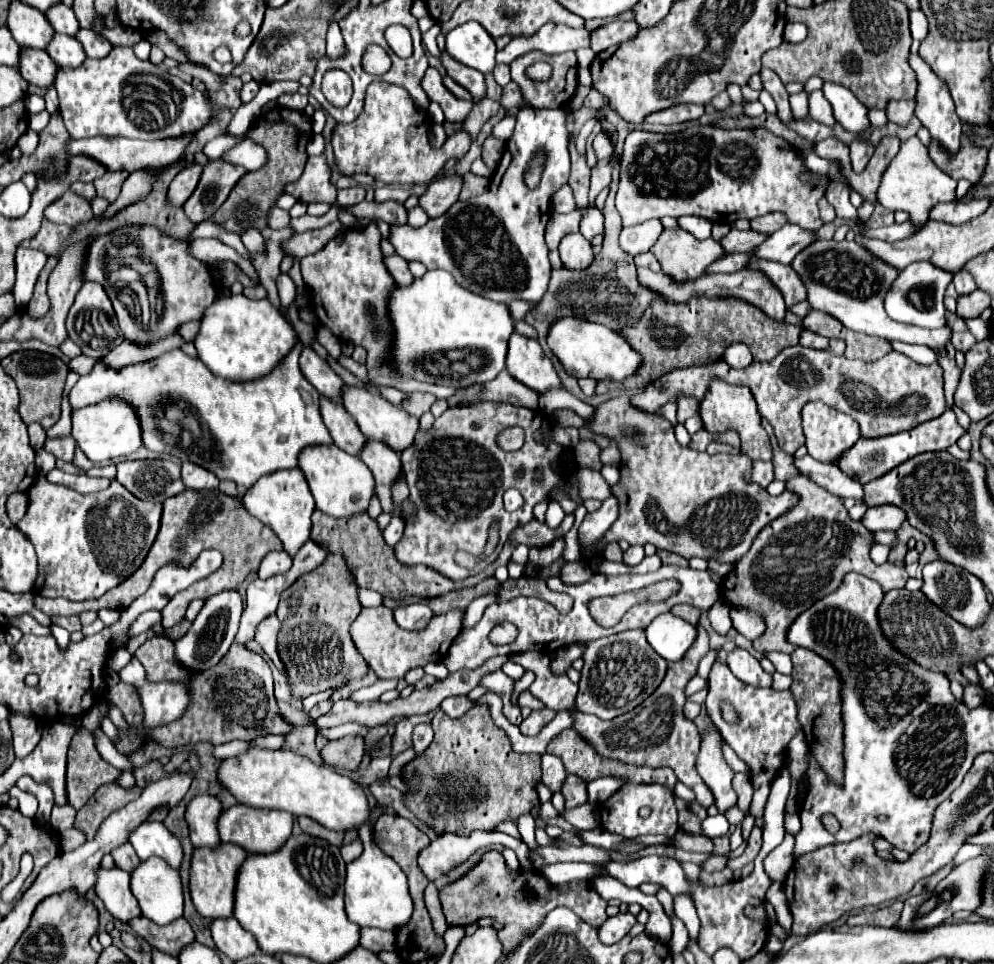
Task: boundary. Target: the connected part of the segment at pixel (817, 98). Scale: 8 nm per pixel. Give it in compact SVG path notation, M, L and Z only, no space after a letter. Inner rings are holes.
M813 90L809 94L809 116L815 118L817 122L823 122L827 126L833 126L835 124L835 118L833 118L833 110L829 106L829 102L825 100L823 92L821 90Z

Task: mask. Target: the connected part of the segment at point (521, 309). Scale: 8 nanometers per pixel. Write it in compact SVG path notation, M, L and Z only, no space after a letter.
M515 300L515 302L511 302L509 304L509 312L513 312L515 314L515 320L521 320L521 318L525 318L525 314L533 308L535 304L533 302L525 302L525 300Z

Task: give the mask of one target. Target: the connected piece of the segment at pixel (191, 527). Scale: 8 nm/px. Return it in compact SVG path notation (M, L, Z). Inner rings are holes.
M185 490L185 492L165 500L159 536L157 536L153 548L149 550L145 562L137 570L137 574L133 574L133 578L121 582L121 586L115 586L113 590L109 590L107 594L103 594L97 600L73 602L73 600L65 600L65 598L53 598L51 600L51 598L37 596L35 604L47 616L71 616L71 614L81 614L85 610L97 612L101 608L123 610L125 606L129 606L137 596L141 596L149 588L153 574L161 566L165 566L165 562L177 562L179 566L191 566L197 560L197 554L201 550L211 550L211 548L215 548L223 554L223 566L215 574L211 574L209 578L193 584L191 588L187 588L183 592L179 592L165 606L165 610L161 612L161 626L165 630L173 628L175 624L179 624L183 620L185 610L187 610L191 600L195 600L195 598L205 600L213 594L219 594L221 590L235 590L251 570L259 568L265 554L269 554L273 550L283 550L281 540L275 536L275 532L269 526L265 526L263 522L259 522L255 516L251 516L239 500L223 496L219 490Z

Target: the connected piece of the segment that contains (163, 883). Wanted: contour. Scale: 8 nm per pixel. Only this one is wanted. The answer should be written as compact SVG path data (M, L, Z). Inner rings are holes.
M149 858L131 872L131 892L141 906L141 914L157 924L169 924L183 916L183 888L179 872L161 858Z

